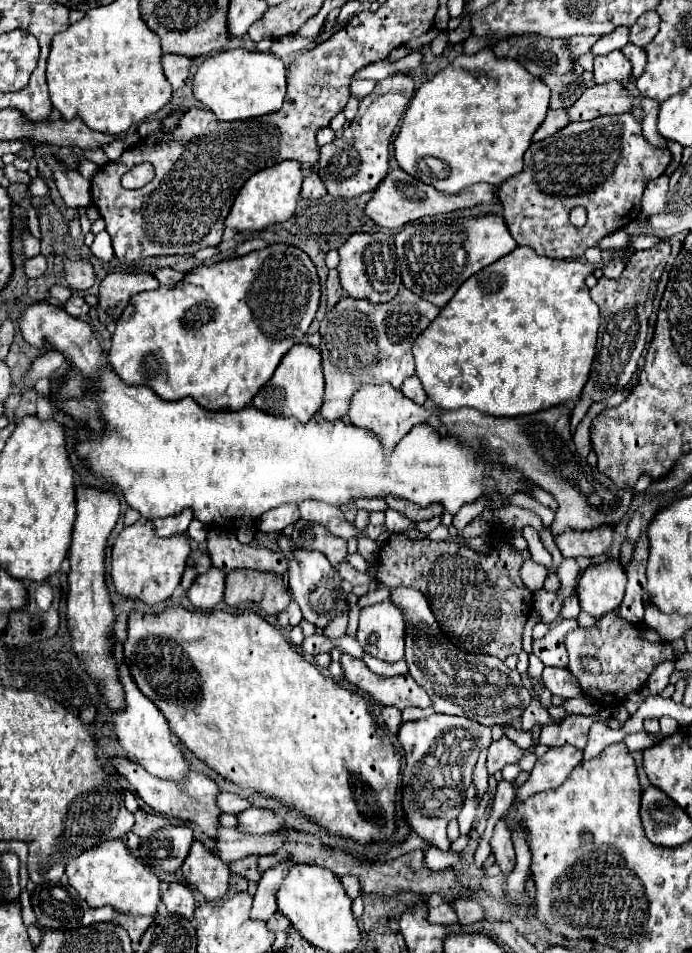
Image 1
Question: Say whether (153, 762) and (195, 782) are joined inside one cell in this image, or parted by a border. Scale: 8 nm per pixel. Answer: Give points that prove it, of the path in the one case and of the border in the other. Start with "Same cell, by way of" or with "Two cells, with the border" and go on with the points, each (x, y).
Two cells, with the border (123, 754), (128, 759), (142, 765), (150, 775), (166, 781), (182, 782), (191, 770)

